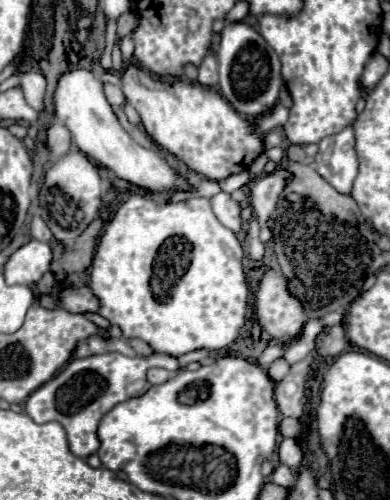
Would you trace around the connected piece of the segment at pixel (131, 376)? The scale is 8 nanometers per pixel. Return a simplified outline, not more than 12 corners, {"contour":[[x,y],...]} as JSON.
{"contour":[[174,356],[74,358],[26,400],[70,450],[98,452],[106,412],[150,390]]}

